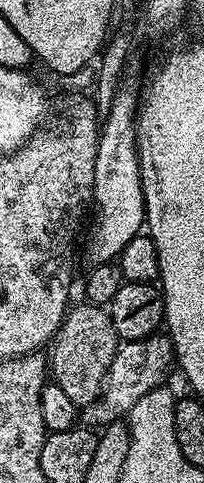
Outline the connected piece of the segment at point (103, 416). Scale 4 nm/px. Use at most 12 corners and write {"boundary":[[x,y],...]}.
{"boundary":[[169,336],[122,341],[86,427],[121,422],[175,364]]}

